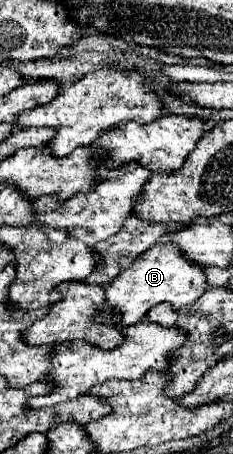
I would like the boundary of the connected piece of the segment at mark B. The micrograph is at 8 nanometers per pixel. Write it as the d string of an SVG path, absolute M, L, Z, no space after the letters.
M156 243L150 251L144 251L128 269L116 275L104 289L104 305L102 311L94 317L98 323L112 323L112 315L118 313L120 325L128 327L138 323L152 305L170 303L172 309L182 309L194 303L198 297L204 295L206 289L206 275L200 265L190 265L184 261L170 243Z

